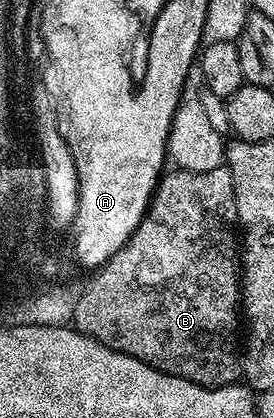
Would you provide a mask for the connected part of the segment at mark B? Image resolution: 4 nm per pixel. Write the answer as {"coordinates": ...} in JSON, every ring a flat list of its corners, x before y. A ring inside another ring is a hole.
{"coordinates":[[226,165,213,168,209,172,189,172,188,170,172,169,172,174,164,173,160,177,151,204,147,208,139,227,123,247,94,271,95,274,85,282,80,300,77,302,74,329,80,334,88,334,93,340,105,344,110,350,121,352,125,356,133,356,169,376,177,376,181,380,189,380,198,386,214,388,238,383,241,378,241,358,235,354,235,333,241,330,241,266,237,261,237,234,231,231,231,225,236,225,235,193,231,183,231,174]]}

